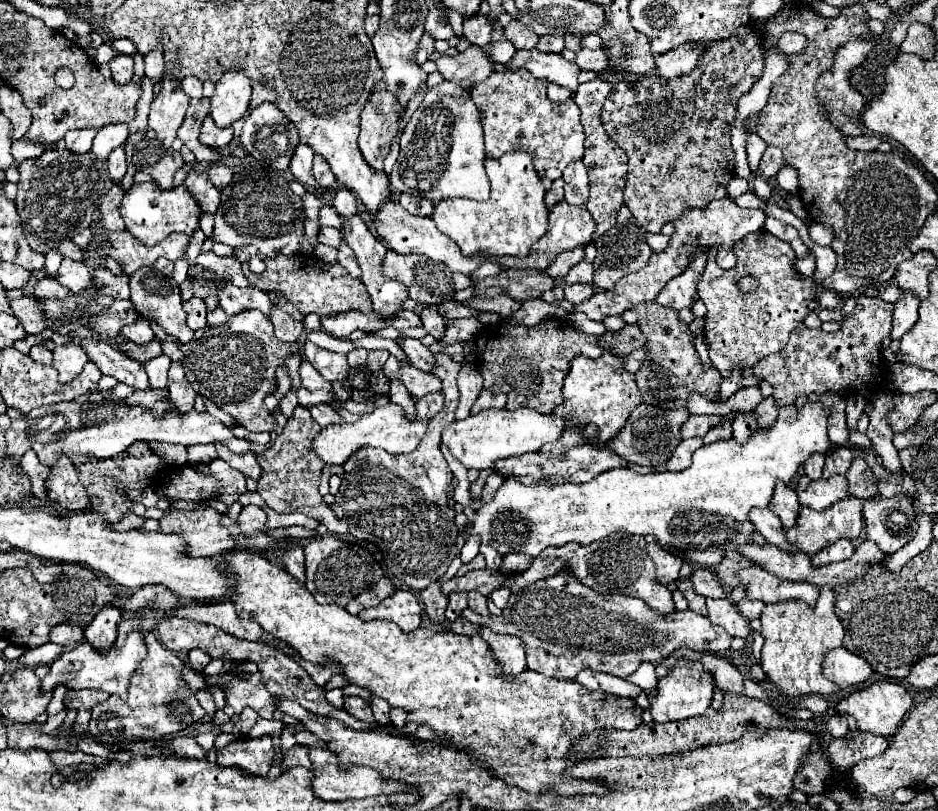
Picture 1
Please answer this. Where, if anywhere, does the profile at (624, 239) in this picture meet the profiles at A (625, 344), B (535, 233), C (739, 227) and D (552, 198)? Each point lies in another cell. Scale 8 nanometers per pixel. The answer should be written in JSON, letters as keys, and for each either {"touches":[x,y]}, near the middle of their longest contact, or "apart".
{"A":"apart","B":"apart","C":{"touches":[627,274]},"D":"apart"}

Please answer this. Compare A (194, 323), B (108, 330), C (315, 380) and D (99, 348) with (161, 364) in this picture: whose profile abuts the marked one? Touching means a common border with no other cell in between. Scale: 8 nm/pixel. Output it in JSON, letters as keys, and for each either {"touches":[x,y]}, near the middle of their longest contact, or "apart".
{"A":"apart","B":"apart","C":"apart","D":{"touches":[147,377]}}

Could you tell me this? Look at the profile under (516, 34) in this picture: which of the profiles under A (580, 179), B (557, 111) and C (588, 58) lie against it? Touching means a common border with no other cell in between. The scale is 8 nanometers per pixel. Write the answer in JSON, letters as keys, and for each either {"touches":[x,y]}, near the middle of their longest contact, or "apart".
{"A":"apart","B":"apart","C":"apart"}

